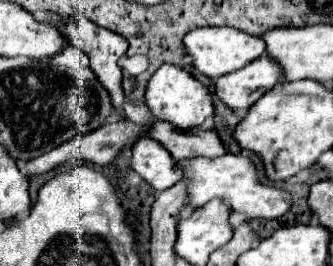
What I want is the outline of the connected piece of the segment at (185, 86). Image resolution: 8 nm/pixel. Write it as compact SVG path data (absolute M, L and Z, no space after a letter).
M162 64L152 78L146 84L146 94L144 94L144 102L148 106L148 110L152 112L152 116L156 120L164 120L170 122L176 128L182 130L190 130L200 126L206 118L214 116L214 106L212 106L212 96L210 92L198 82L194 80L188 72L184 72L182 68L170 66L170 64Z

